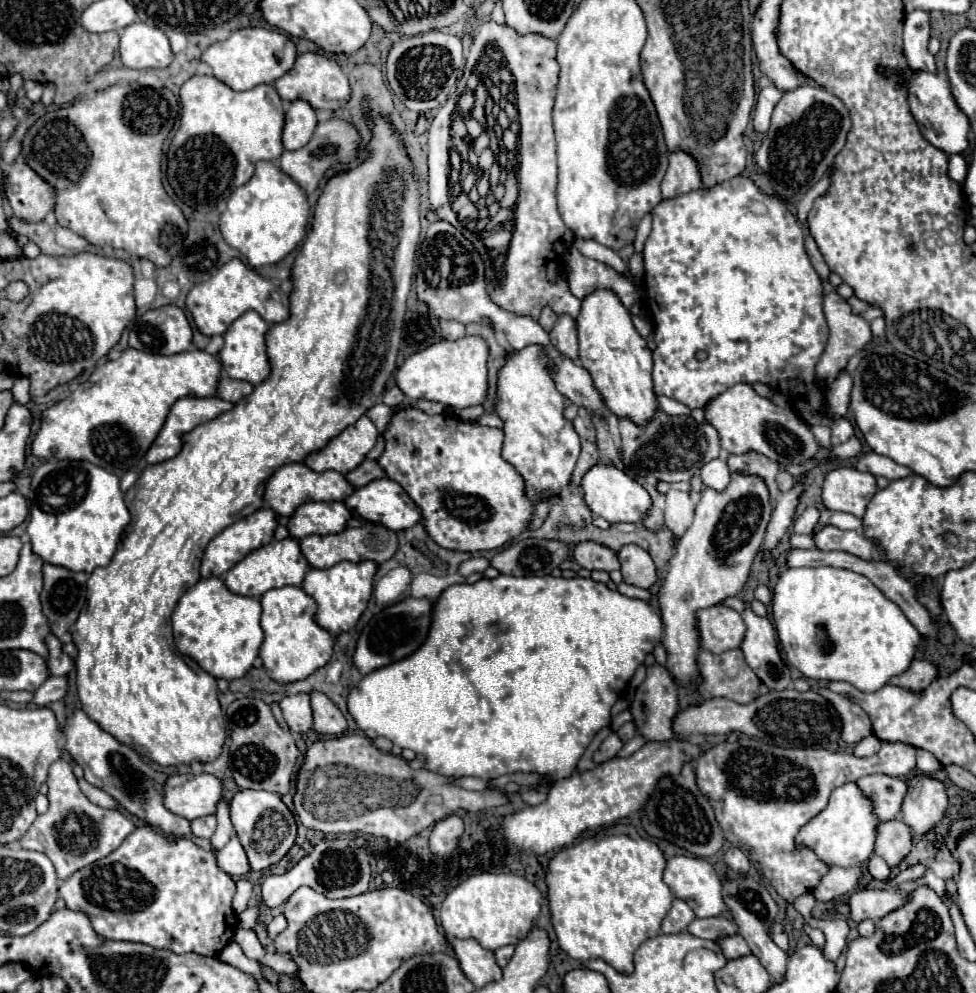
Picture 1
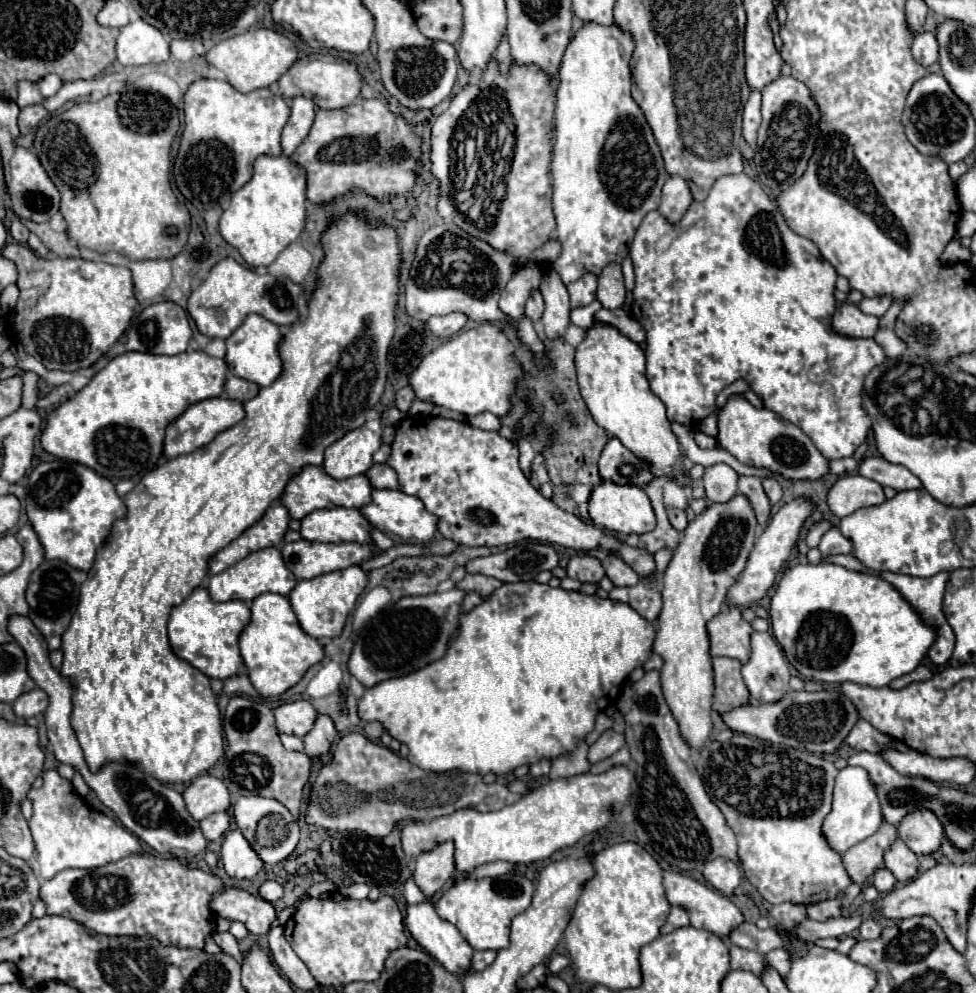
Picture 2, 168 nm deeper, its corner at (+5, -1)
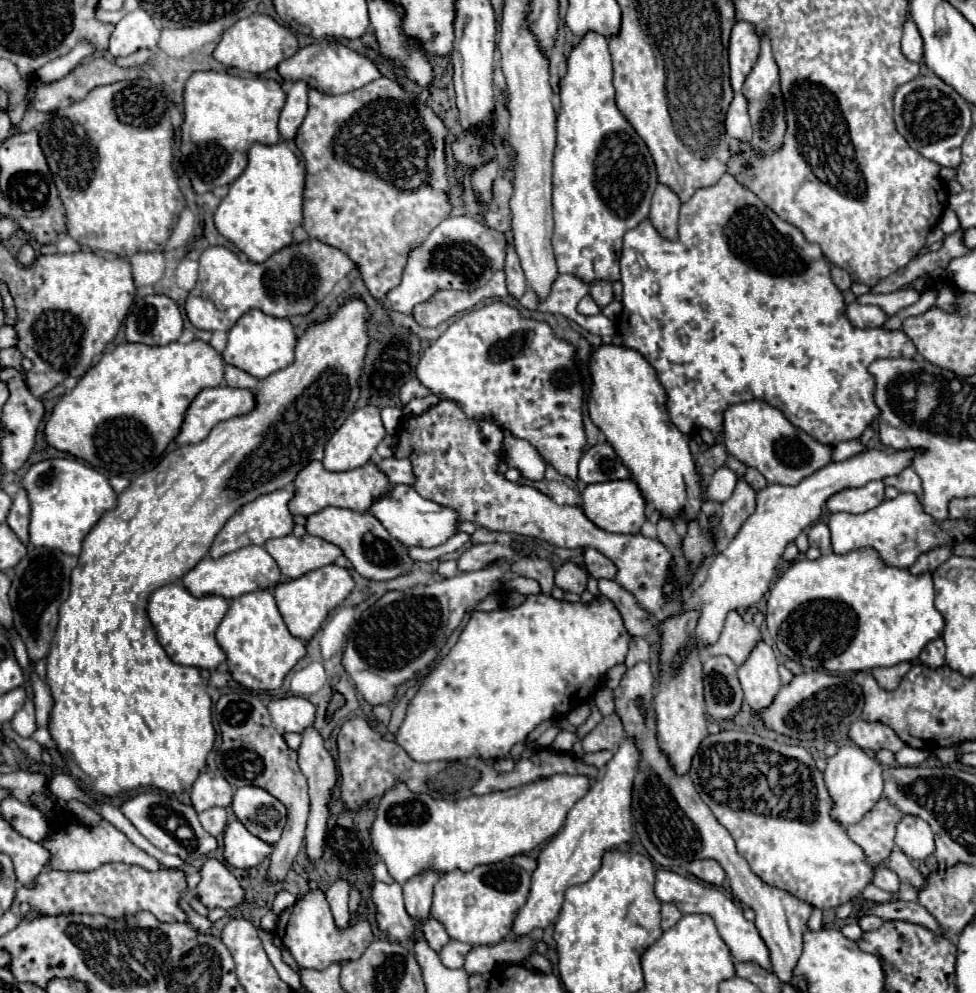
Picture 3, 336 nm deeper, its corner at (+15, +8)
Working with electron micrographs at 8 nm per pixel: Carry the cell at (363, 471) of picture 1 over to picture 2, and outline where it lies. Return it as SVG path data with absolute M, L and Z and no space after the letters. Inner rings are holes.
M372 464L366 472L366 478L374 488L398 488L396 472L388 464Z

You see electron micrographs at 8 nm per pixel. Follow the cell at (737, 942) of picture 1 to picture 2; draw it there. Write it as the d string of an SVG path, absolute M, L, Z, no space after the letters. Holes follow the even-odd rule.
M732 946L730 948L730 964L732 968L742 968L742 970L750 970L754 974L762 974L764 970L764 956L758 954L758 952L752 952L752 950L746 950L746 948L740 948L740 946Z

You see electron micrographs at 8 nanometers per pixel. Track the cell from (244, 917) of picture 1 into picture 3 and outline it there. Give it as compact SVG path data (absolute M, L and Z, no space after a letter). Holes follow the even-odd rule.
M208 859L202 865L202 881L194 889L194 893L202 899L208 909L230 909L244 899L244 889L238 879L226 869L224 863L216 859Z

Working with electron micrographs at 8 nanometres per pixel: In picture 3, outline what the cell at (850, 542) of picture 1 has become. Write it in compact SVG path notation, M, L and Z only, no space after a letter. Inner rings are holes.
M814 523L808 529L808 541L810 547L820 549L822 553L830 553L830 529L826 523Z

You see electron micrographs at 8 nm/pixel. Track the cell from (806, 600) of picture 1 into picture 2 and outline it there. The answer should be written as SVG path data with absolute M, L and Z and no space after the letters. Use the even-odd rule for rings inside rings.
M798 564L790 570L784 572L784 576L780 578L778 586L776 586L776 592L772 596L772 602L770 602L770 620L772 620L772 632L776 636L776 640L780 642L782 648L786 648L786 658L790 660L790 664L804 676L804 678L812 678L812 680L818 680L818 682L828 682L828 684L840 684L840 682L854 682L854 684L860 684L860 686L872 686L872 688L880 688L880 686L888 686L894 678L900 678L908 672L912 672L920 660L924 658L926 650L930 648L930 644L934 642L936 638L936 632L932 626L926 626L920 616L910 608L910 604L900 596L898 590L894 590L886 580L878 578L878 576L872 576L872 574L860 574L860 572L852 572L844 566L836 566L836 564Z

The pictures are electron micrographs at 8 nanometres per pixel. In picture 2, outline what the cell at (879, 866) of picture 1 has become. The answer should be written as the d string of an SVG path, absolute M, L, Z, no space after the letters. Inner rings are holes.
M882 868L882 870L878 870L878 874L874 874L872 884L880 890L880 894L886 894L886 892L890 892L896 886L896 878L892 876L890 870Z

